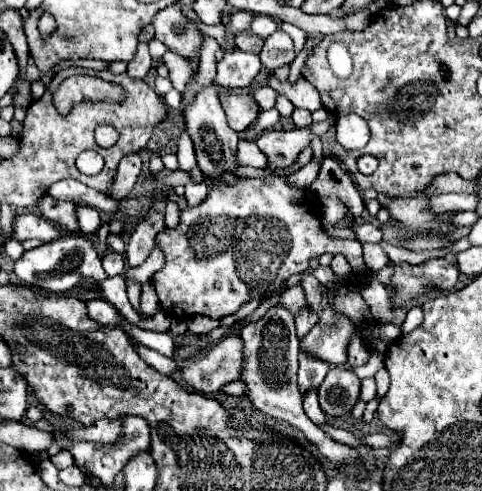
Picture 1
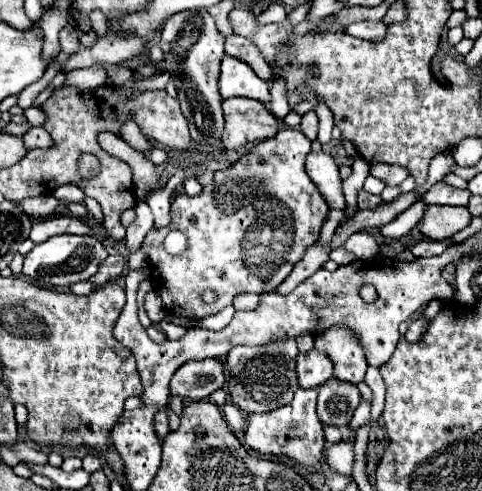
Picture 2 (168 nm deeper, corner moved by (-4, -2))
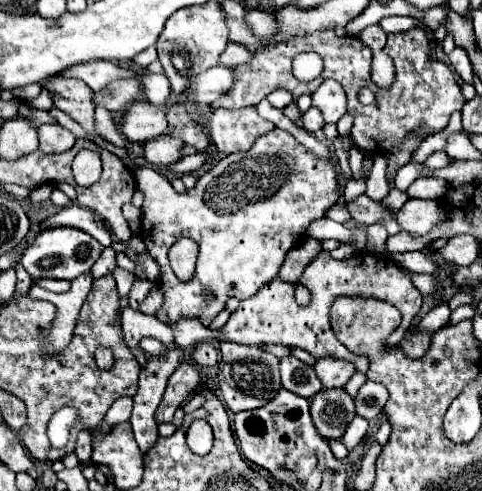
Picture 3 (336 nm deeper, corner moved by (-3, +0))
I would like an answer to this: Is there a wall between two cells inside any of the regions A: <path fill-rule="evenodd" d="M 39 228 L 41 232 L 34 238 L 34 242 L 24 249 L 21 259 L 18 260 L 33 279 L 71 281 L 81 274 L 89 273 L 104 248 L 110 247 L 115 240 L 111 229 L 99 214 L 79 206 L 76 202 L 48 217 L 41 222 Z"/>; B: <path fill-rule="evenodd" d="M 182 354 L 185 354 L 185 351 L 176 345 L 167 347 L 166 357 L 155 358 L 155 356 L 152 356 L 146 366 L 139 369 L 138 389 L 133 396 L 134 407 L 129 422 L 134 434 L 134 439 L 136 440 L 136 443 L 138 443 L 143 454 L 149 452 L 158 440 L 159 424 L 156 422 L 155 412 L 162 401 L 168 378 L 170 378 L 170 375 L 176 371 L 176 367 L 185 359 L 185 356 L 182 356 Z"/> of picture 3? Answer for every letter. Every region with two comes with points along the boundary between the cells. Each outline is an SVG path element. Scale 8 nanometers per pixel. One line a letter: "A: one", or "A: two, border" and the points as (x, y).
A: two, border (41, 230), (60, 225), (72, 225), (82, 229), (105, 246)
B: one

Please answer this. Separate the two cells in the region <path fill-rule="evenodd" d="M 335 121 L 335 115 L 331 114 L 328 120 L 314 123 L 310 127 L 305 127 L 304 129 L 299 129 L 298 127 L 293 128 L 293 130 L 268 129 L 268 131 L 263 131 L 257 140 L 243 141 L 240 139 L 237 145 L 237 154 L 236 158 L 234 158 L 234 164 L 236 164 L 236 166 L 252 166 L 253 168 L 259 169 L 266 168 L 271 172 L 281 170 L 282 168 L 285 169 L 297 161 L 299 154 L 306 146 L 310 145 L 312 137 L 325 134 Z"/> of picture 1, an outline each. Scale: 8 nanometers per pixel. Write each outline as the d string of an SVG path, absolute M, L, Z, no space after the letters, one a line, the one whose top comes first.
M331 114L328 120L314 123L310 127L293 130L263 131L257 139L258 148L267 157L266 169L275 172L285 169L297 161L297 157L306 146L311 143L311 138L325 134L336 121L335 115Z
M240 139L234 164L236 166L252 166L253 168L265 169L268 162L265 154L262 154L259 150L257 140L243 141Z

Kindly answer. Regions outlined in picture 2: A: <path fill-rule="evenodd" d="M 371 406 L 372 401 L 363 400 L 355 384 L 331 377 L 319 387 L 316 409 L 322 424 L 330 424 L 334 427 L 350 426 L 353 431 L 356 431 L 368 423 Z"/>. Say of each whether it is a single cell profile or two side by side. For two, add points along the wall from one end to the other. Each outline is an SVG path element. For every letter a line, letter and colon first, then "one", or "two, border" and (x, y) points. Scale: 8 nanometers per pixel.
A: two, border (362, 399), (356, 405), (348, 425)

